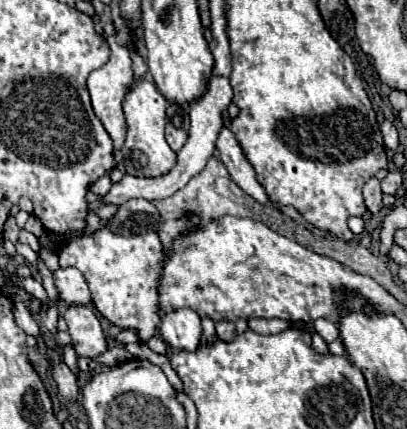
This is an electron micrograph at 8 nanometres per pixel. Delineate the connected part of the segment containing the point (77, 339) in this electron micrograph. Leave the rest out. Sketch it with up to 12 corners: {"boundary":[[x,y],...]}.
{"boundary":[[90,307],[64,311],[78,357],[94,359],[108,349]]}

